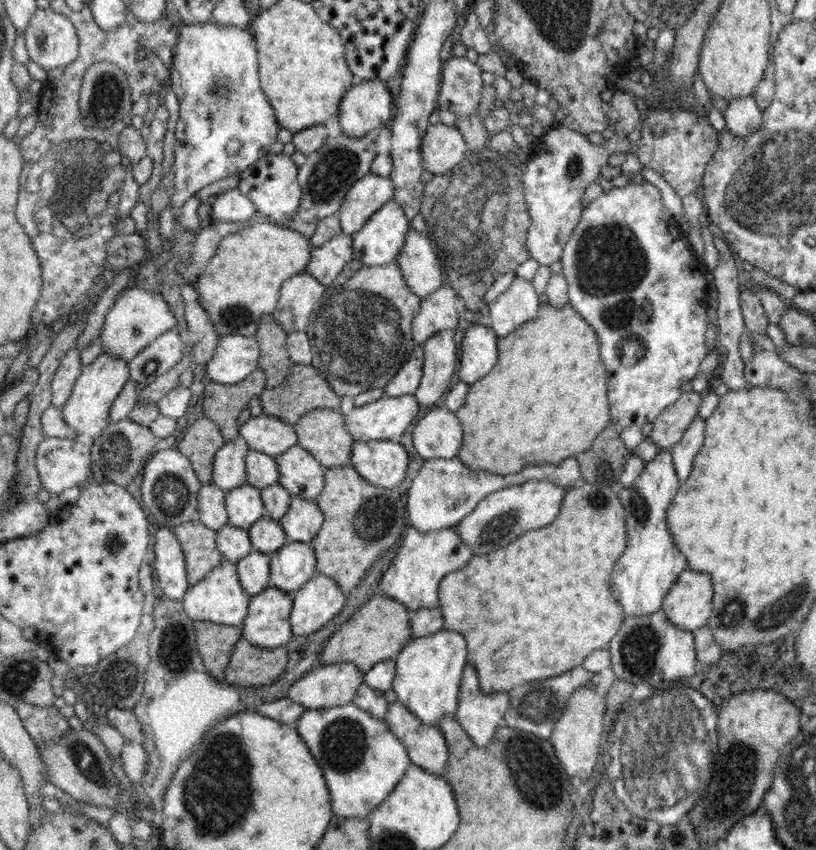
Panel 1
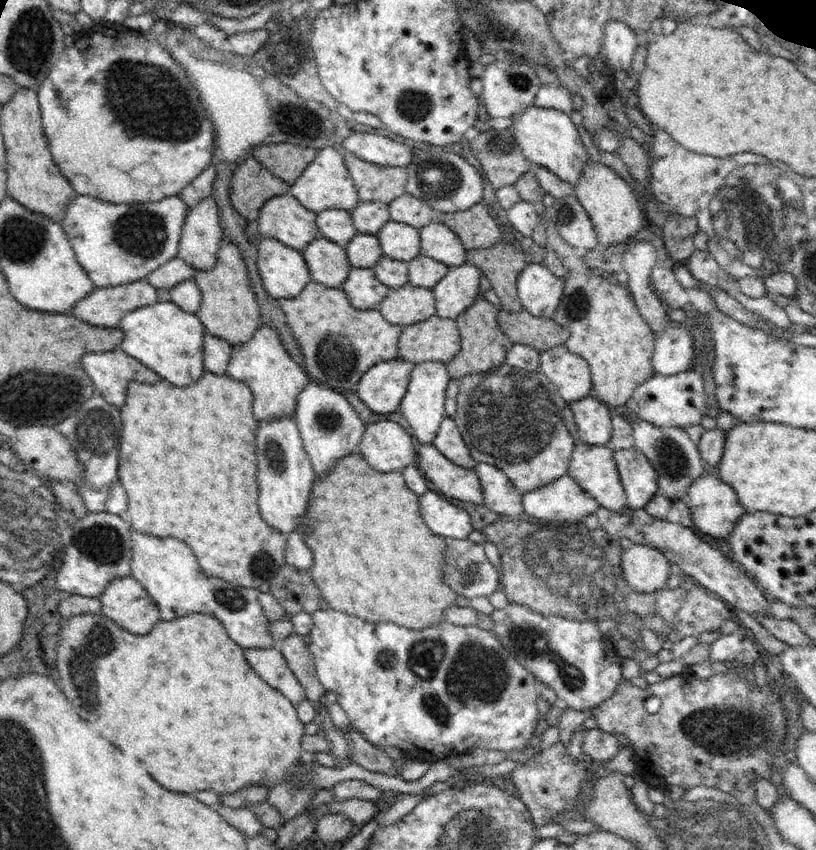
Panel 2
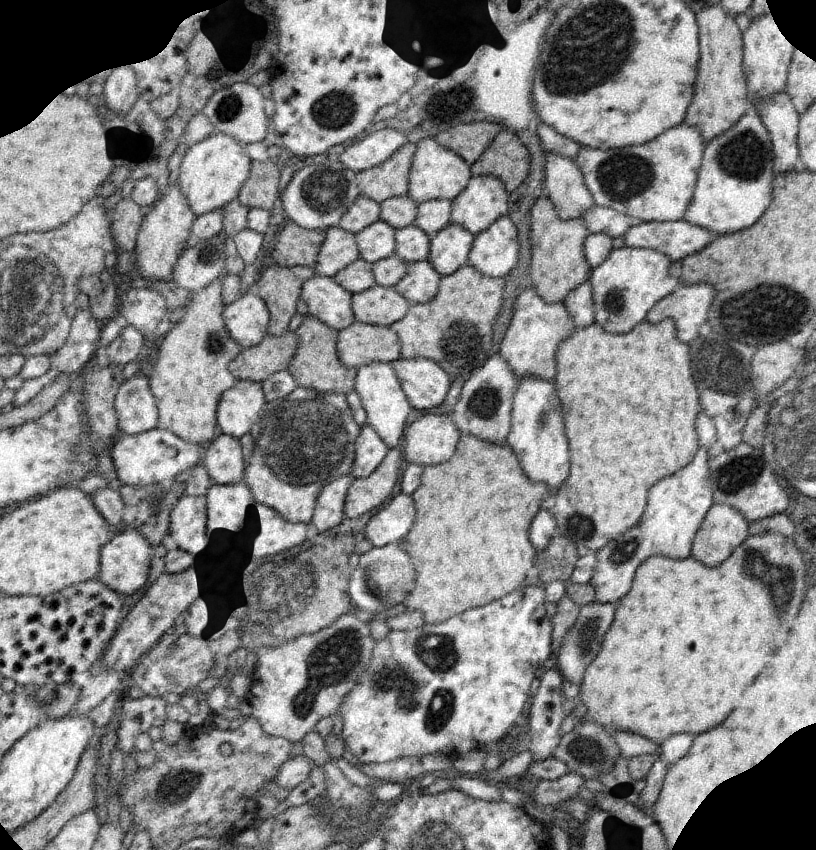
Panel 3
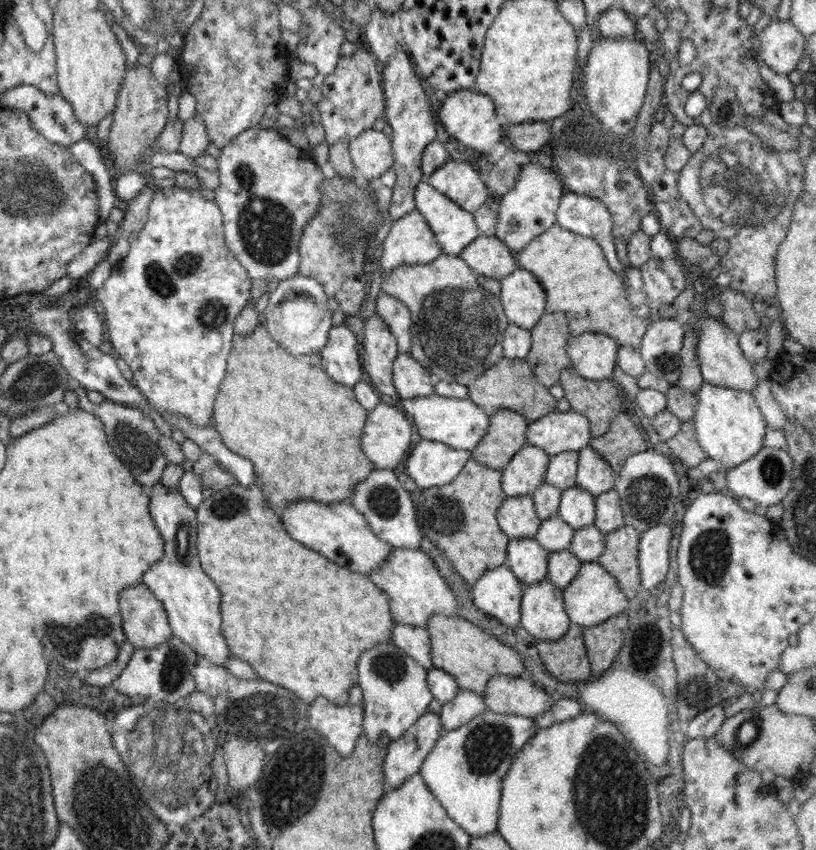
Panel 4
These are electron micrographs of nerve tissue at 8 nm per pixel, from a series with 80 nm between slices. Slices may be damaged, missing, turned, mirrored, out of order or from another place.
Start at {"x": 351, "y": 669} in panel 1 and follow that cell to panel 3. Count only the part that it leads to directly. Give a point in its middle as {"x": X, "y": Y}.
{"x": 571, "y": 197}

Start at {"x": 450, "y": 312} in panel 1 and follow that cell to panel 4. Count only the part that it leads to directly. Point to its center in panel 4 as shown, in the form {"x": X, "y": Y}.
{"x": 399, "y": 318}

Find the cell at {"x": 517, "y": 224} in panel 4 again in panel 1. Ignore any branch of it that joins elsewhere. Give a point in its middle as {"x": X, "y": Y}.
{"x": 271, "y": 184}

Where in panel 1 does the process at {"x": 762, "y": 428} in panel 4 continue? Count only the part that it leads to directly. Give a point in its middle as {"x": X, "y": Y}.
{"x": 86, "y": 412}

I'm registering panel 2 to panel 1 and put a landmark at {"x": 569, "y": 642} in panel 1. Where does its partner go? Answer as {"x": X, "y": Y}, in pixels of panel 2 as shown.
{"x": 143, "y": 486}

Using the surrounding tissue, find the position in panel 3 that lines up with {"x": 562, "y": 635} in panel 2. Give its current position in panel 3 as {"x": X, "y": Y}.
{"x": 301, "y": 664}

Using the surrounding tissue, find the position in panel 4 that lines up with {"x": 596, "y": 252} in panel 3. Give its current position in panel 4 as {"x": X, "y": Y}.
{"x": 437, "y": 679}

